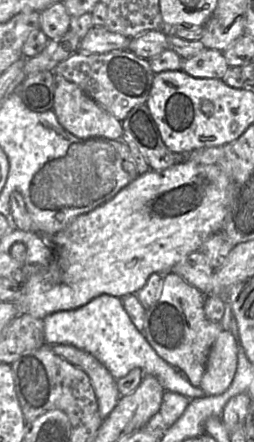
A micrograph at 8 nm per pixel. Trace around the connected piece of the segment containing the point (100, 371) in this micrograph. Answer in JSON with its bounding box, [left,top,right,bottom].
[53,345,121,419]

